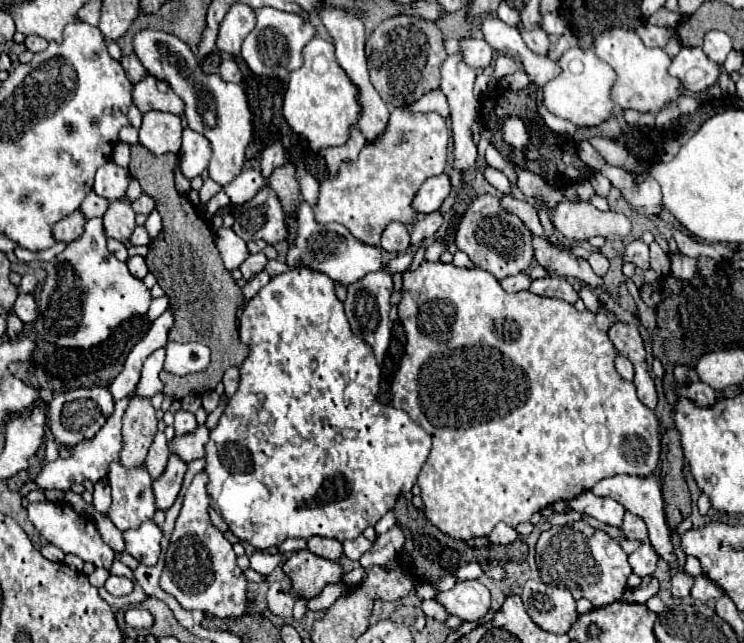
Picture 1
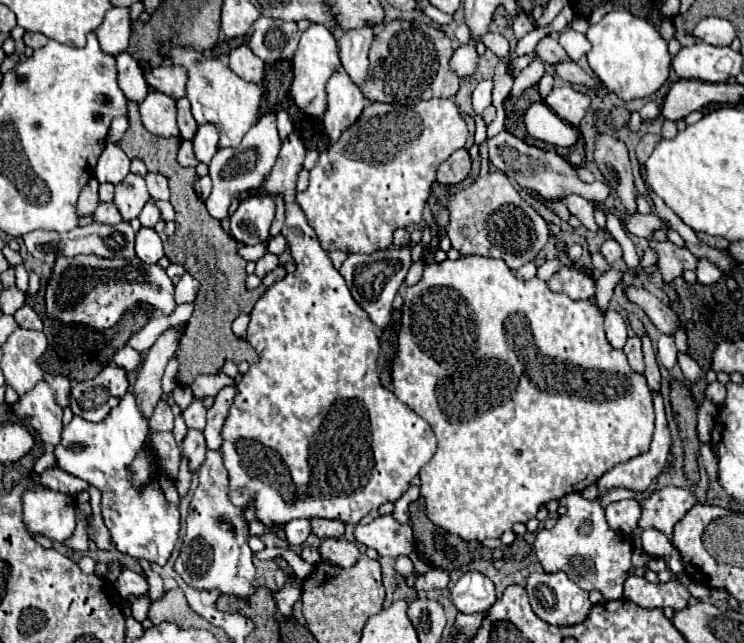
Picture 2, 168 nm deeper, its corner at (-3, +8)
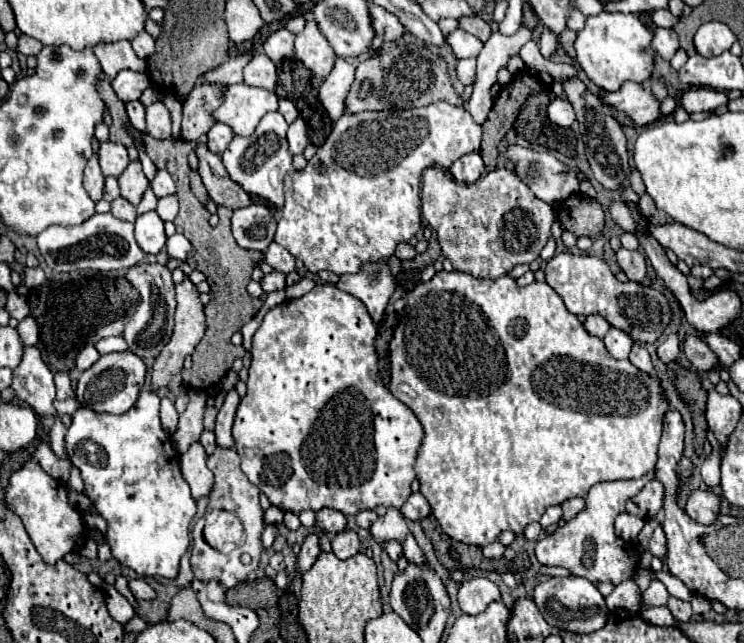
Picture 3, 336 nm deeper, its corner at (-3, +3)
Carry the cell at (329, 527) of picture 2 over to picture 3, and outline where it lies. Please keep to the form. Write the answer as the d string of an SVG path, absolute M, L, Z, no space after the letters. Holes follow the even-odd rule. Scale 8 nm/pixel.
M323 507L317 511L317 521L315 521L319 531L325 531L329 535L335 535L345 529L347 517L341 511L331 511L329 507Z

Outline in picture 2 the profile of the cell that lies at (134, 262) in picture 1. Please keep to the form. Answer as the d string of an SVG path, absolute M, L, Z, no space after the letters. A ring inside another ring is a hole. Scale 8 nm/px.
M141 228L135 238L135 252L141 262L157 264L163 258L163 244L159 234L151 228Z

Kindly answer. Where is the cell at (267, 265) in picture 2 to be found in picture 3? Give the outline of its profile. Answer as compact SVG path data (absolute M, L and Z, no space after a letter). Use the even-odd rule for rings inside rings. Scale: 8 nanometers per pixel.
M271 271L269 275L265 275L265 277L261 279L261 287L263 287L265 293L285 289L285 275L279 273L279 271Z

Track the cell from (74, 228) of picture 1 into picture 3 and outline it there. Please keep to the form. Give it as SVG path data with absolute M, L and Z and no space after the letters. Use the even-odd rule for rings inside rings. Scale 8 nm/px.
M93 155L87 165L85 165L85 179L83 179L83 185L89 193L89 197L93 201L99 201L101 195L103 195L103 185L105 185L105 177L101 173L101 167L99 167L99 161L97 161L97 155Z

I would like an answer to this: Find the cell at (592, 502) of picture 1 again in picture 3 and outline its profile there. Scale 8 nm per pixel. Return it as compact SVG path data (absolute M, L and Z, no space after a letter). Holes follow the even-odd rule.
M621 513L621 515L615 519L615 533L617 533L621 539L637 541L637 535L639 535L639 531L643 529L643 525L645 525L643 519L635 519L635 515Z

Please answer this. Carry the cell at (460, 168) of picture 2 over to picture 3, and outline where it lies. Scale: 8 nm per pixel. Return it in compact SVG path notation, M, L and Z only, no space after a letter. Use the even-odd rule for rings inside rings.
M467 153L463 155L461 159L457 159L453 165L451 165L451 175L457 179L457 181L465 181L465 183L475 183L479 179L479 175L483 173L485 165L483 165L483 159L479 153Z

